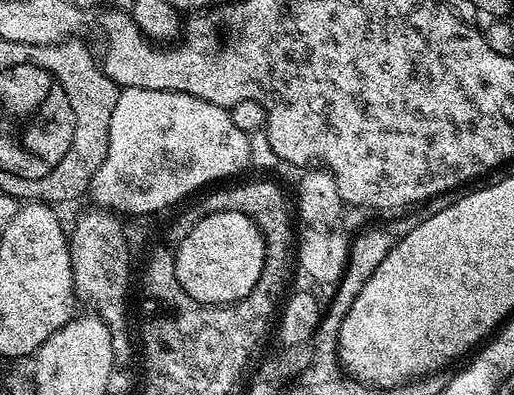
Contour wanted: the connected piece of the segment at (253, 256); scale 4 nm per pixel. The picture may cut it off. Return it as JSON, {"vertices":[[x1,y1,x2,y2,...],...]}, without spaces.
{"vertices":[[226,210,200,219,174,249,174,270,180,287,204,305,228,305,252,291,264,267,265,243,247,215]]}

